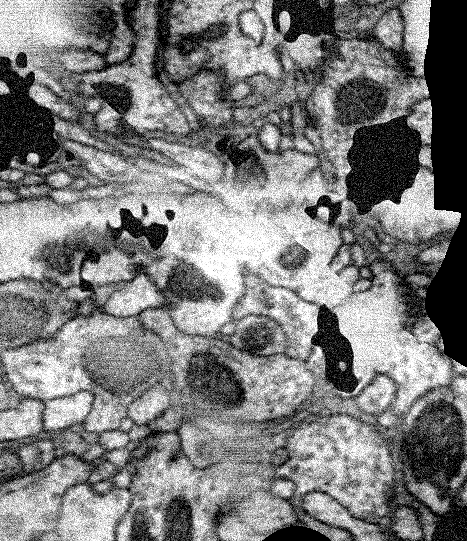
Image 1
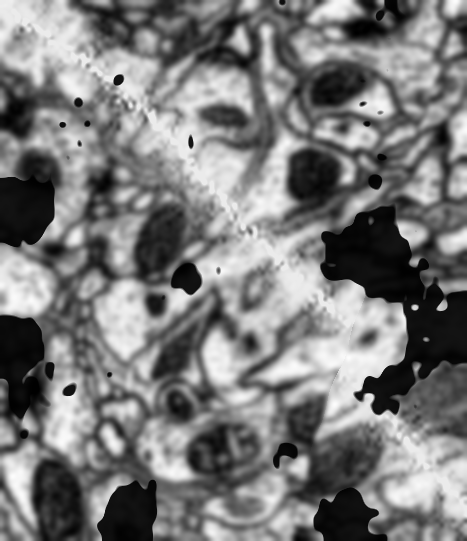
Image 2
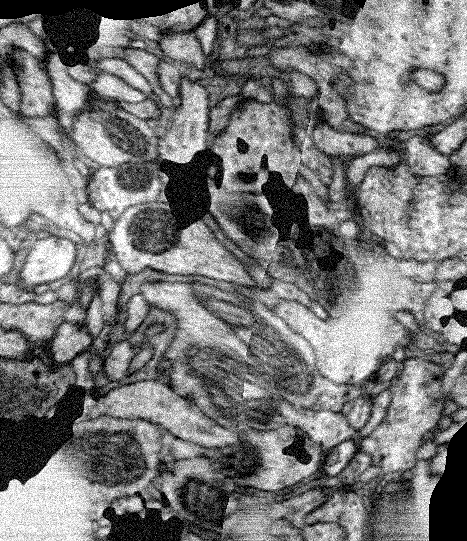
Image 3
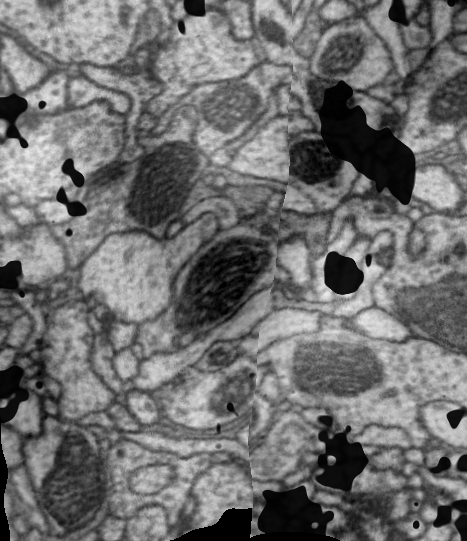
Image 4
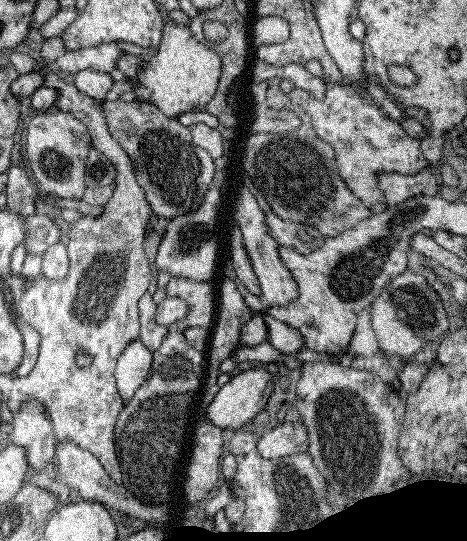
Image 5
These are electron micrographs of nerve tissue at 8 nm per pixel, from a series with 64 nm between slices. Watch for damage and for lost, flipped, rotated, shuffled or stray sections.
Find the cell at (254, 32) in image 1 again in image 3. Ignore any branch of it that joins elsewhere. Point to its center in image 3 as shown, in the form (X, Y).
(327, 141)

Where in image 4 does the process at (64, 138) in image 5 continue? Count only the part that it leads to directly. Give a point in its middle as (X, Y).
(201, 402)

